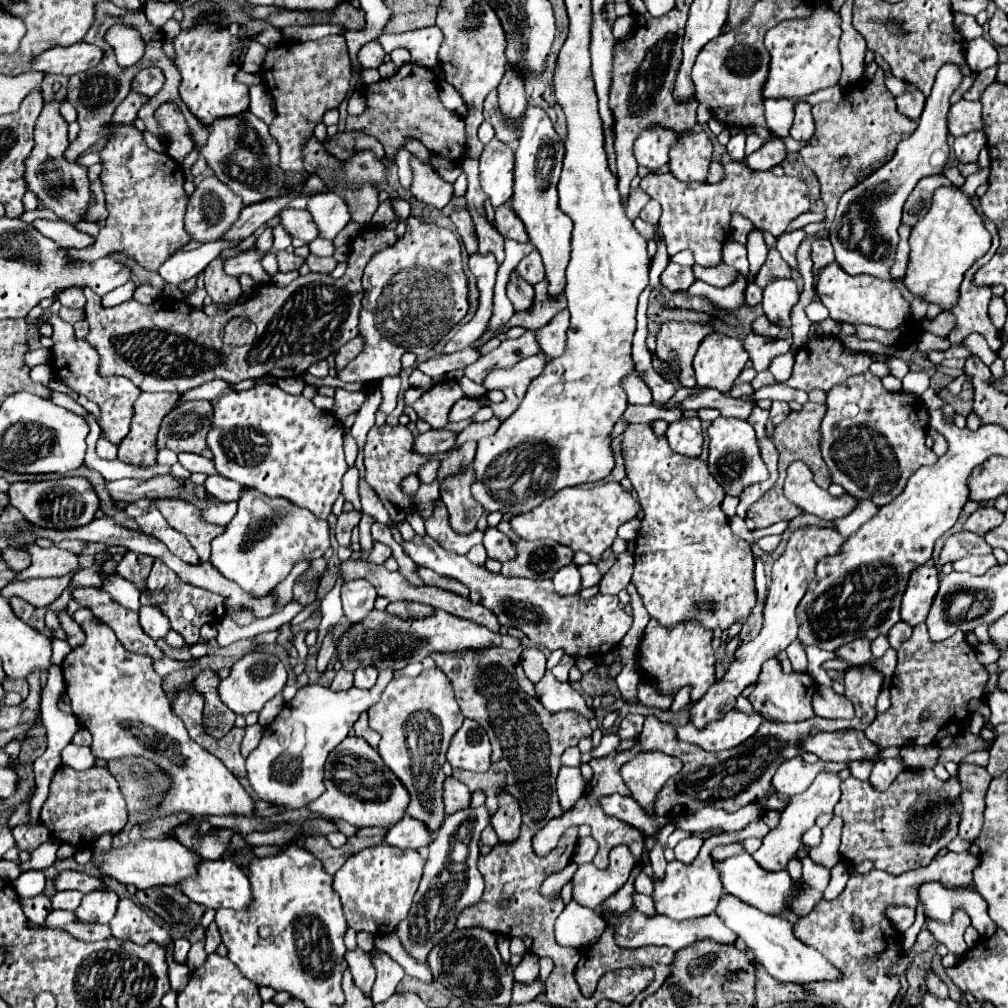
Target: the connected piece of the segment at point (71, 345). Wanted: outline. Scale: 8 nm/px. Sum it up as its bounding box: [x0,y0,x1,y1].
[49,315,139,445]

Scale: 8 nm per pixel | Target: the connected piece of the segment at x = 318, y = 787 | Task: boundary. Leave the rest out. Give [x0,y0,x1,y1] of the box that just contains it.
[247,668,393,809]

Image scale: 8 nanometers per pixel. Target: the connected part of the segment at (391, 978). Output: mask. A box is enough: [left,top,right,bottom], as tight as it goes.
[369,949,405,1003]

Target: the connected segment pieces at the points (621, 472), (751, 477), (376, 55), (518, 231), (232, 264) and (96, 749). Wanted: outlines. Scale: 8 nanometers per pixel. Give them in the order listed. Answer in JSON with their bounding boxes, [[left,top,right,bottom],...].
[[605,445,625,481],[709,417,769,495],[357,41,385,67],[493,199,529,241],[225,247,269,283],[63,623,255,819]]

